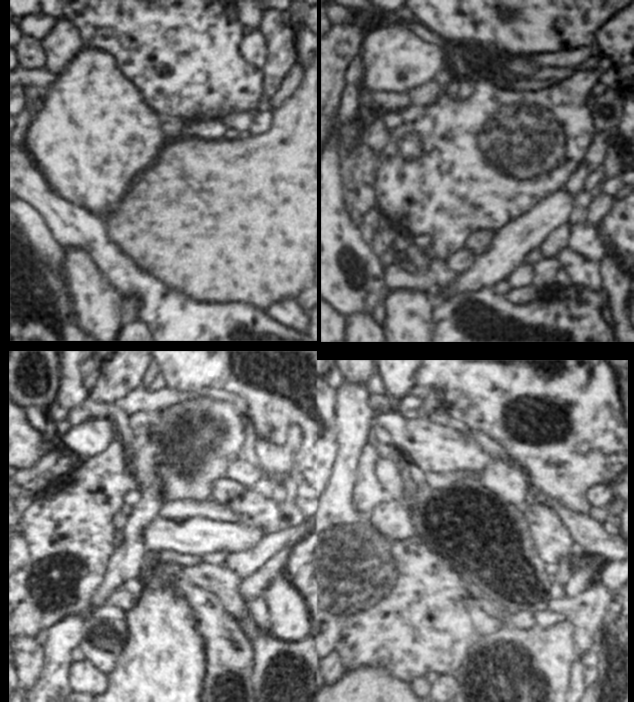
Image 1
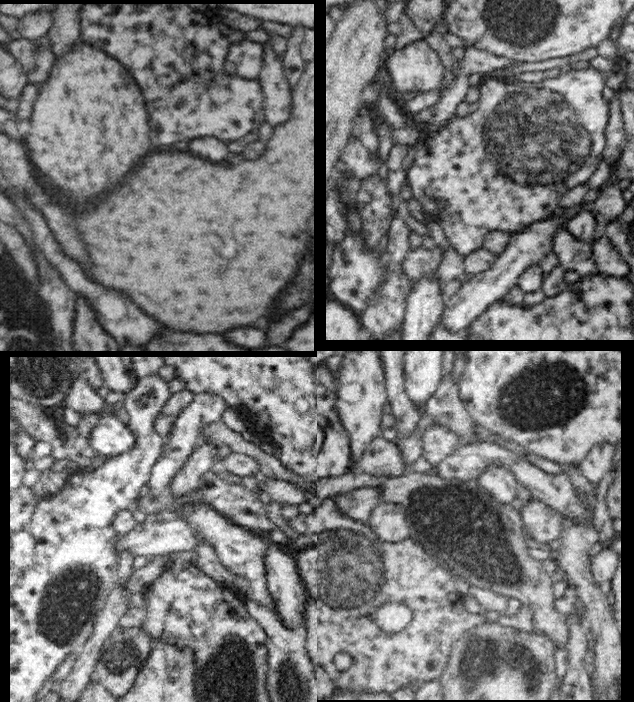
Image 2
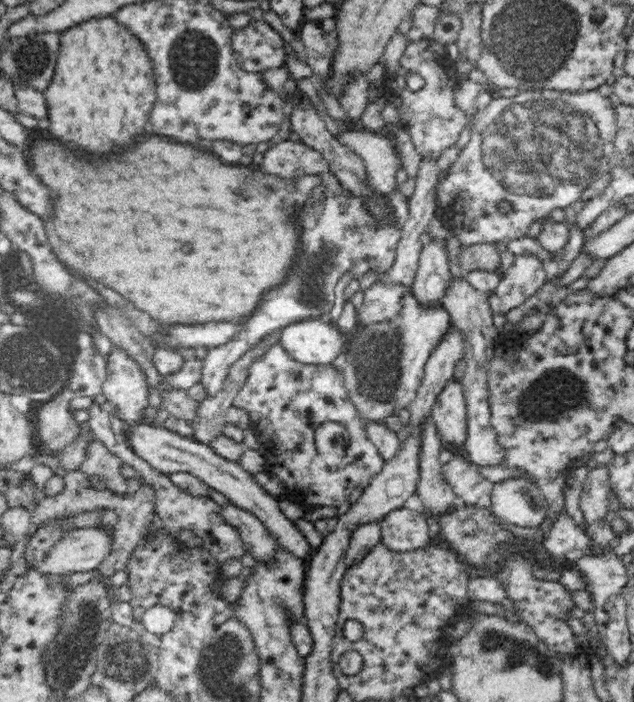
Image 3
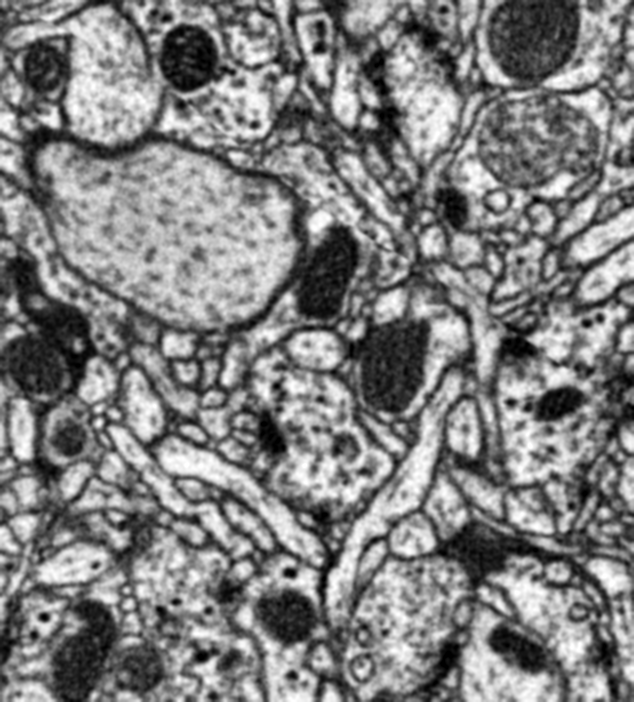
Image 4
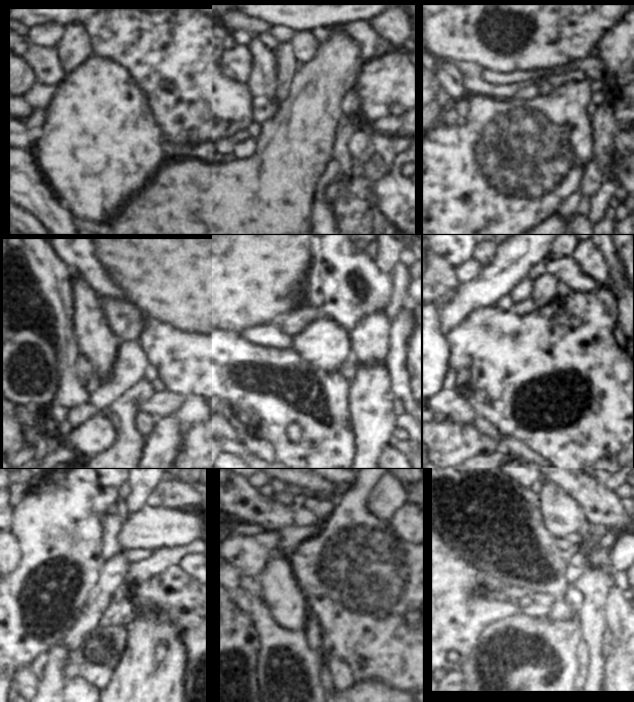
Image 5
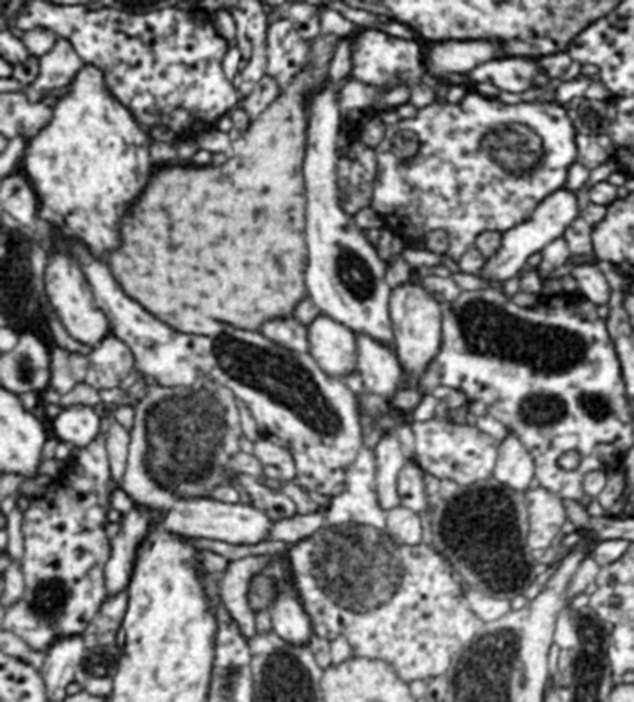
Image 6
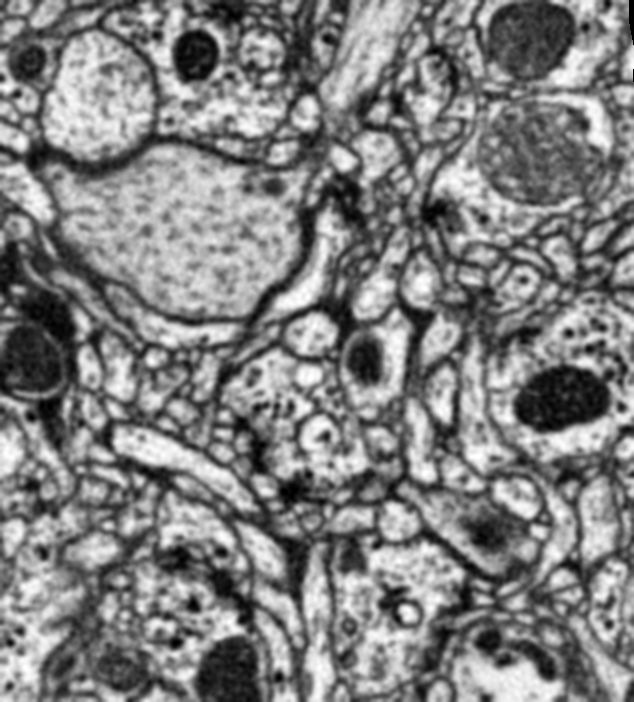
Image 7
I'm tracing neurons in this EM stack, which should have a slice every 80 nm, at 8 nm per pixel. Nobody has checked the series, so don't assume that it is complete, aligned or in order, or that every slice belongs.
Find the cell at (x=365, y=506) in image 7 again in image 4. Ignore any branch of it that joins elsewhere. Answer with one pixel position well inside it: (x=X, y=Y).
(x=376, y=553)

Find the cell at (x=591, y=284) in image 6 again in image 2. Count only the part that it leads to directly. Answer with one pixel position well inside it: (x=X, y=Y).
(x=575, y=254)

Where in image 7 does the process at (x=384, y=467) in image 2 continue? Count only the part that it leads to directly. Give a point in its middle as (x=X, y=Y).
(x=383, y=444)

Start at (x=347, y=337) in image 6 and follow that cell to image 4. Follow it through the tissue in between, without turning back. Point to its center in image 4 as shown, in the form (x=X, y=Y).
(x=317, y=349)

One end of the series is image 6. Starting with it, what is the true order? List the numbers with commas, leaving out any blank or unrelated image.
6, 1, 5, 2, 7, 3, 4

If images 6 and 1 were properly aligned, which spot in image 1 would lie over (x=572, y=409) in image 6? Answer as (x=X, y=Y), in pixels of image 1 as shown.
(x=563, y=424)

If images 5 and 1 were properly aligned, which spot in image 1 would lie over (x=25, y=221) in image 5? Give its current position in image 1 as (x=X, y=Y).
(x=23, y=204)

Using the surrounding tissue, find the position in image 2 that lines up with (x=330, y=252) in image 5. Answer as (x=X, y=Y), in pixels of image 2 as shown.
(x=341, y=239)

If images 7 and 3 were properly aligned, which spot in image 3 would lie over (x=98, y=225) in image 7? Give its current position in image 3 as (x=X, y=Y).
(x=98, y=228)

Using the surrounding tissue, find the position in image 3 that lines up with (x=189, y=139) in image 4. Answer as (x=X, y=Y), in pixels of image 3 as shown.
(x=181, y=134)

